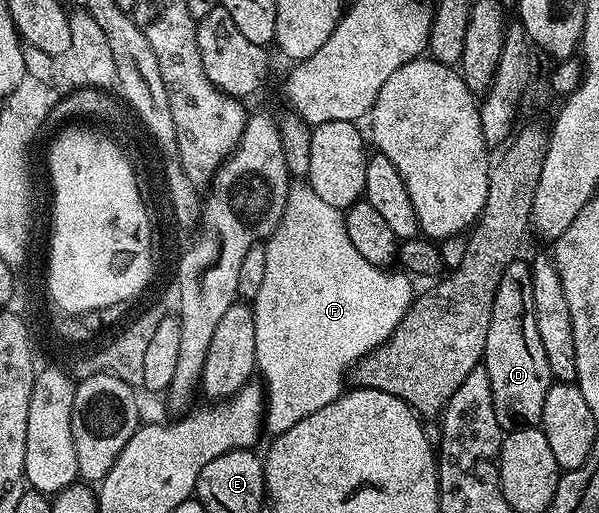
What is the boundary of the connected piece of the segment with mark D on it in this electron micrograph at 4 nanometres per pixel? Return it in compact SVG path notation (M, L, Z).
M519 260L508 264L508 268L504 268L504 276L500 276L500 288L496 288L496 300L492 304L484 369L488 372L488 380L492 380L496 420L502 425L503 431L519 430L521 426L538 426L542 420L544 396L548 396L552 379L548 356L544 356L544 344L540 344L540 331L536 328L532 308L529 261Z

